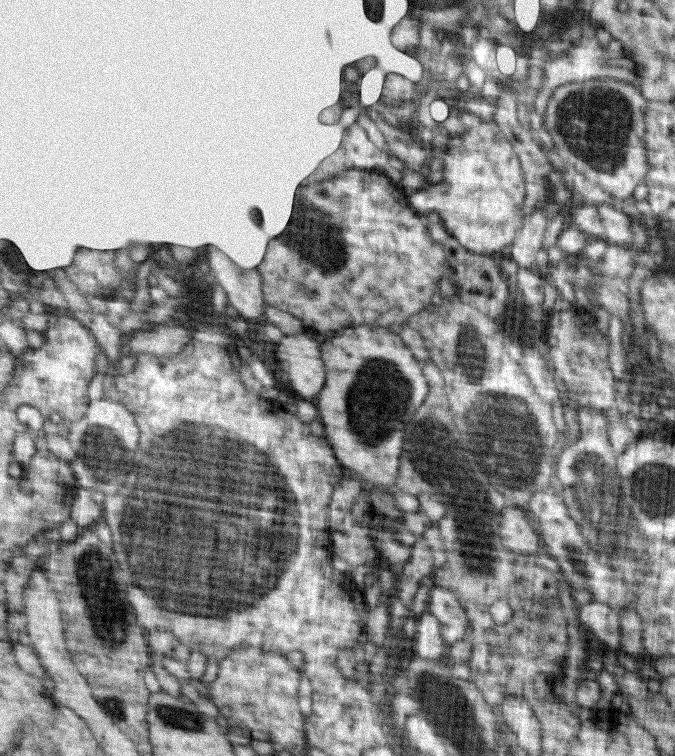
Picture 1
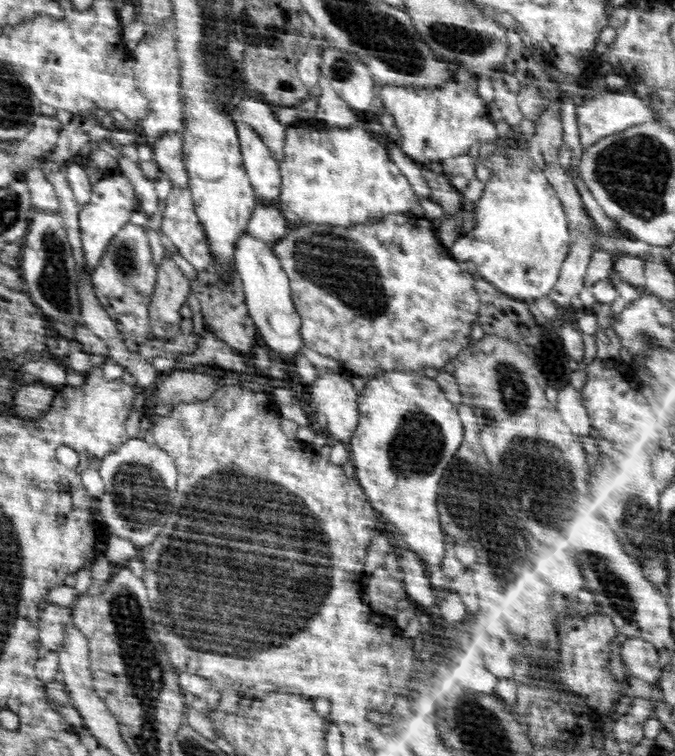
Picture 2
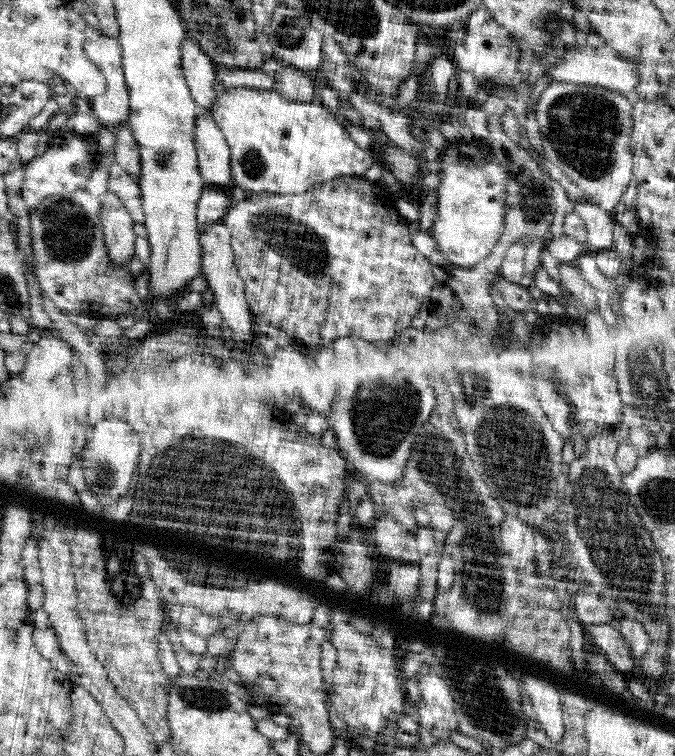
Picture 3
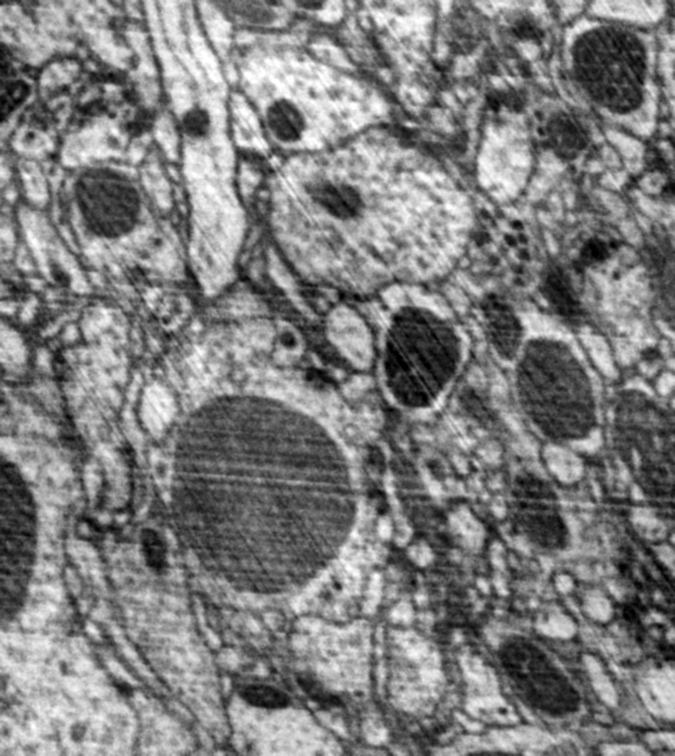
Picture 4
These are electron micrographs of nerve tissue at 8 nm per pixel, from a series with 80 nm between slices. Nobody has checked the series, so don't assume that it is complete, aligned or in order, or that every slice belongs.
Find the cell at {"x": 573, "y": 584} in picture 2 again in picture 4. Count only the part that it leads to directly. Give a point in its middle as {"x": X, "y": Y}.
{"x": 566, "y": 466}

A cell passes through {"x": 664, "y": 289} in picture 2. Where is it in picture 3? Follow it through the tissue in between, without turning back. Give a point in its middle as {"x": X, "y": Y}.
{"x": 600, "y": 224}

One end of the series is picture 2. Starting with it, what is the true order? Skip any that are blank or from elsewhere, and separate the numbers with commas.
2, 1, 3, 4

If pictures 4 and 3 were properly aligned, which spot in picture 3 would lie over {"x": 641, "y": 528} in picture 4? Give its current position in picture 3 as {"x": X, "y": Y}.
{"x": 587, "y": 610}

